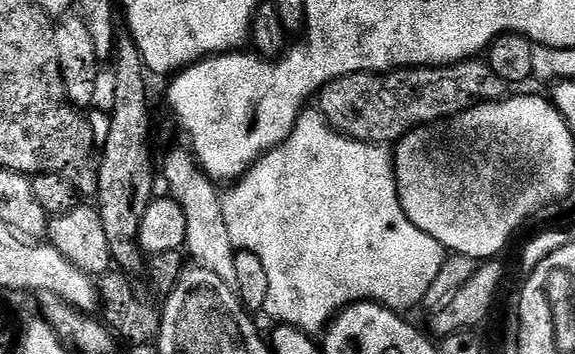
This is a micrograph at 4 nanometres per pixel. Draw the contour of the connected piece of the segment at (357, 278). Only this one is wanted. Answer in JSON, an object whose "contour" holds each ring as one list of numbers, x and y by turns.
{"contour":[[306,108,301,111,299,120,285,142,280,142,278,146,260,158,260,160,248,171,241,174,232,183,233,186,228,191,222,193,221,203,223,204,223,221,227,224,227,232,231,236,231,244,237,250,247,250,255,252,259,256,259,261,263,263,263,268,267,271,267,300,265,301,264,313,270,314,274,318,274,323,283,326,294,326,297,330,302,330,304,334,310,336,324,335,328,330,330,322,341,313,347,306,355,302,378,302,381,306,386,306,388,310,406,312,412,306,417,306,429,294,429,289,437,282,437,277,441,274,441,269,445,266,447,251,427,232,415,228,403,212,403,204,399,200,397,191,397,171,393,168,393,154,384,145,372,142,360,142,354,138,340,134,330,126,329,121,321,115,320,109]]}

